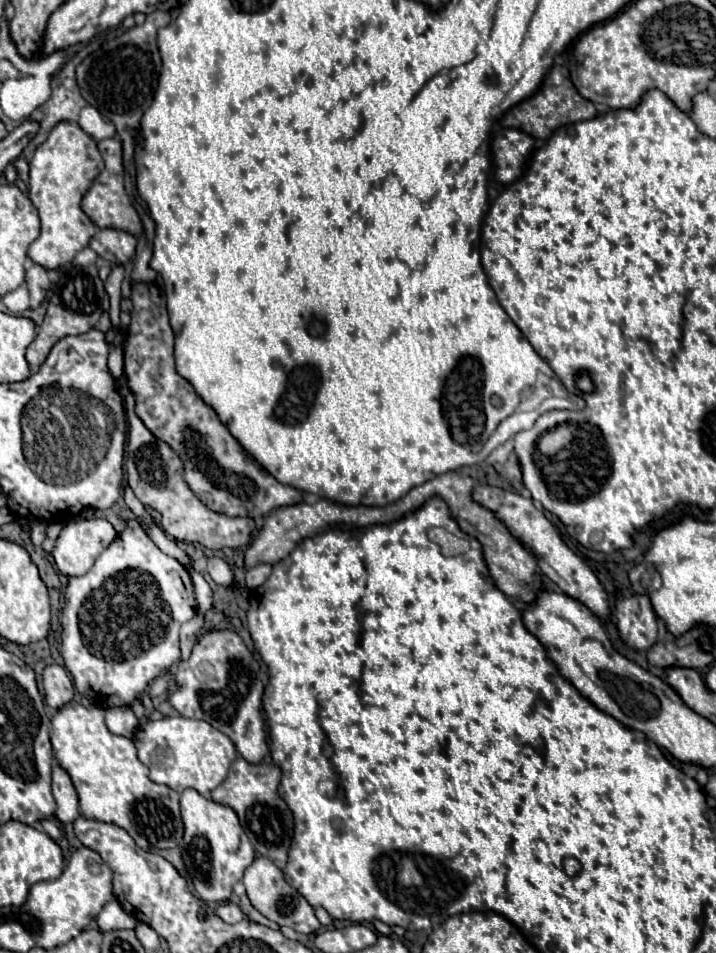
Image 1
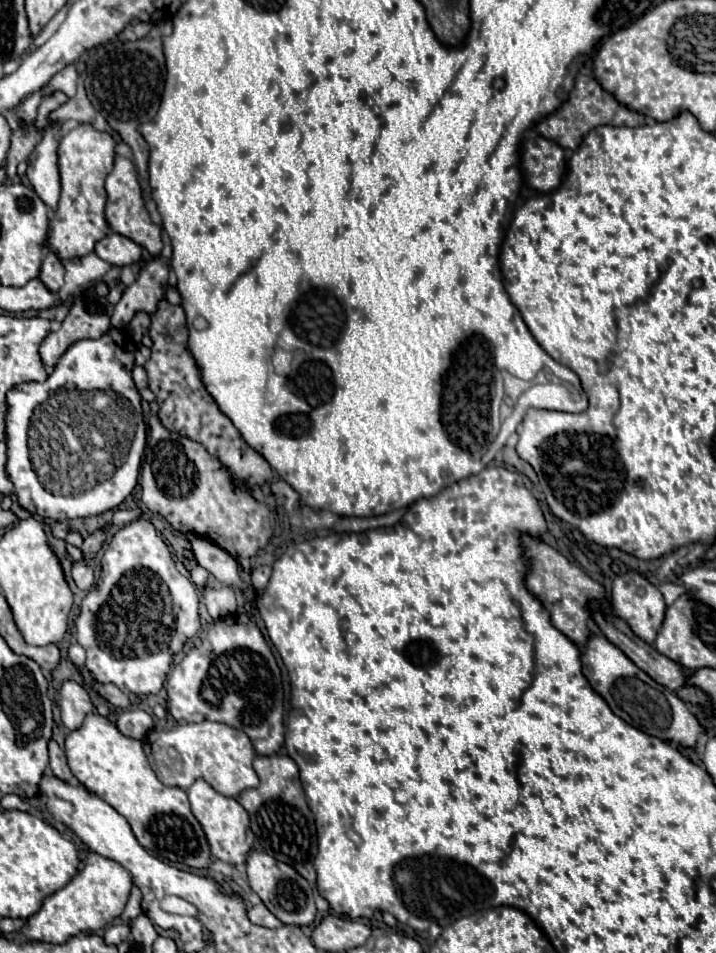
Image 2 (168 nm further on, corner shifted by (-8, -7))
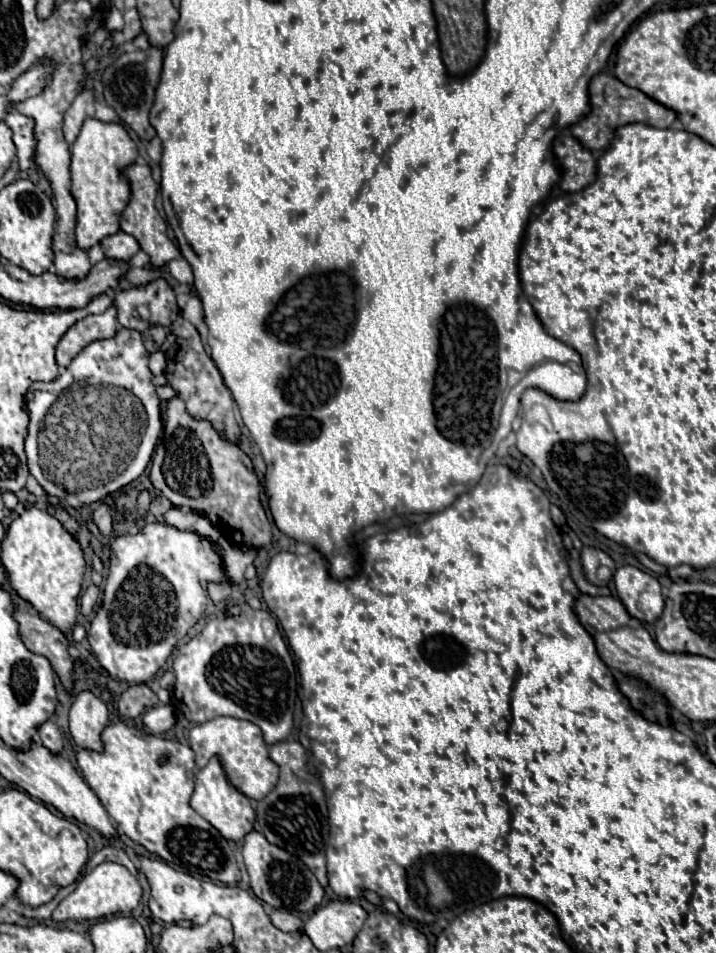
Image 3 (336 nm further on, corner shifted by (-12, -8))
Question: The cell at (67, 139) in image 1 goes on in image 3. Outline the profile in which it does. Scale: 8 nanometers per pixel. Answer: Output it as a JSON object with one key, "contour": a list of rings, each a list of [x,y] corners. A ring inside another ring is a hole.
{"contour":[[[87,118],[81,132],[71,146],[71,194],[77,202],[75,242],[81,250],[89,250],[105,236],[119,232],[119,216],[129,202],[129,182],[121,170],[133,164],[137,148],[121,124],[105,124],[95,118]]]}

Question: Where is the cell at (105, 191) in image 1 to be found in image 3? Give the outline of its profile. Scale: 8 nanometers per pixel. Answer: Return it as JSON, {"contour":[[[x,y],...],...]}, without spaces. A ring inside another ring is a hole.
{"contour":[[[129,164],[127,168],[123,168],[123,174],[125,174],[125,178],[129,180],[129,186],[131,186],[131,198],[129,198],[127,208],[121,214],[121,230],[131,234],[141,244],[141,250],[151,256],[151,264],[155,268],[161,268],[163,264],[167,264],[173,258],[179,258],[181,254],[173,246],[173,242],[167,238],[167,224],[155,208],[157,184],[153,182],[151,170],[149,170],[147,164]]]}

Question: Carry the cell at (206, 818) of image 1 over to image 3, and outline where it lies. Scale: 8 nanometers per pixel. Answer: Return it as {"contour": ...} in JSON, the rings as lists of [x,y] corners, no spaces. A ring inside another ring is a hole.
{"contour":[[[211,758],[209,764],[197,772],[195,792],[191,796],[191,808],[197,814],[201,814],[213,828],[217,828],[225,840],[231,842],[241,842],[253,830],[255,824],[255,810],[251,806],[251,800],[229,784],[221,768],[221,762],[217,758]]]}

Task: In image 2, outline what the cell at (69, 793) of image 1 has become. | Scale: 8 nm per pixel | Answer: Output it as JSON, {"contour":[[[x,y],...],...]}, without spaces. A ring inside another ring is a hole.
{"contour":[[[55,739],[49,741],[49,769],[51,769],[51,773],[55,777],[59,777],[59,779],[63,779],[67,783],[71,783],[75,779],[73,773],[71,773],[71,769],[69,769],[69,765],[67,765],[65,751],[57,745]]]}

